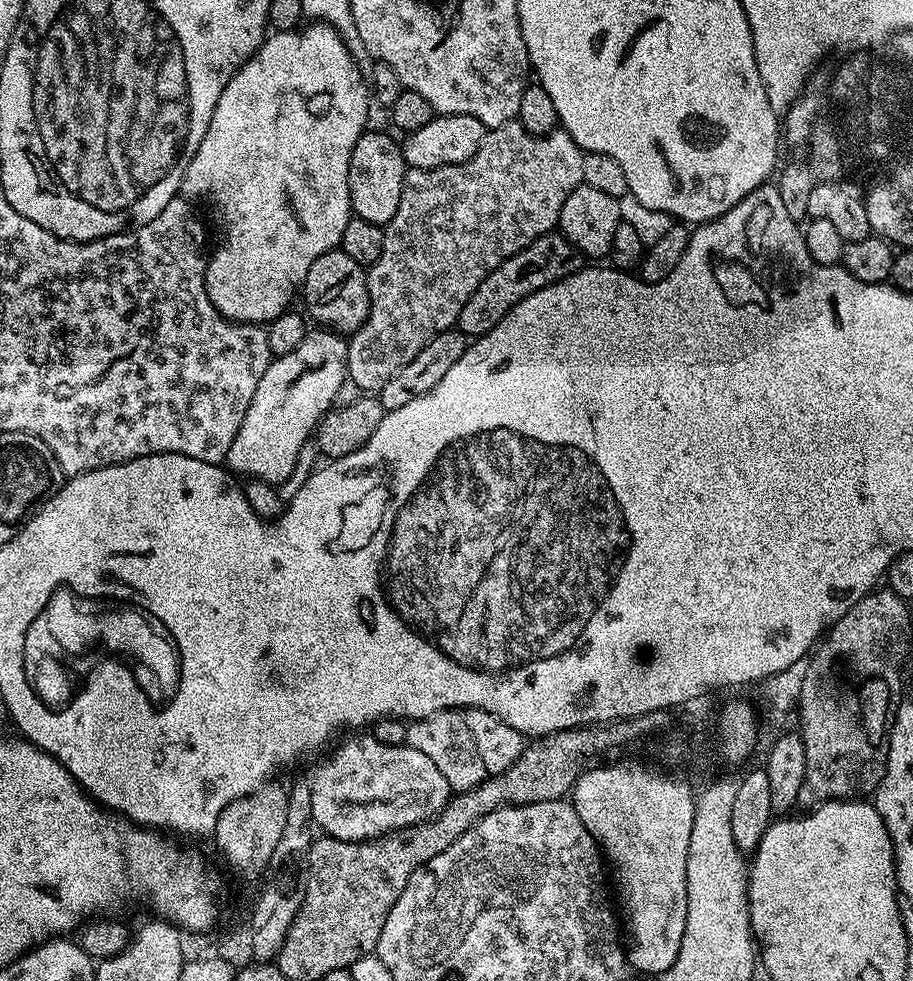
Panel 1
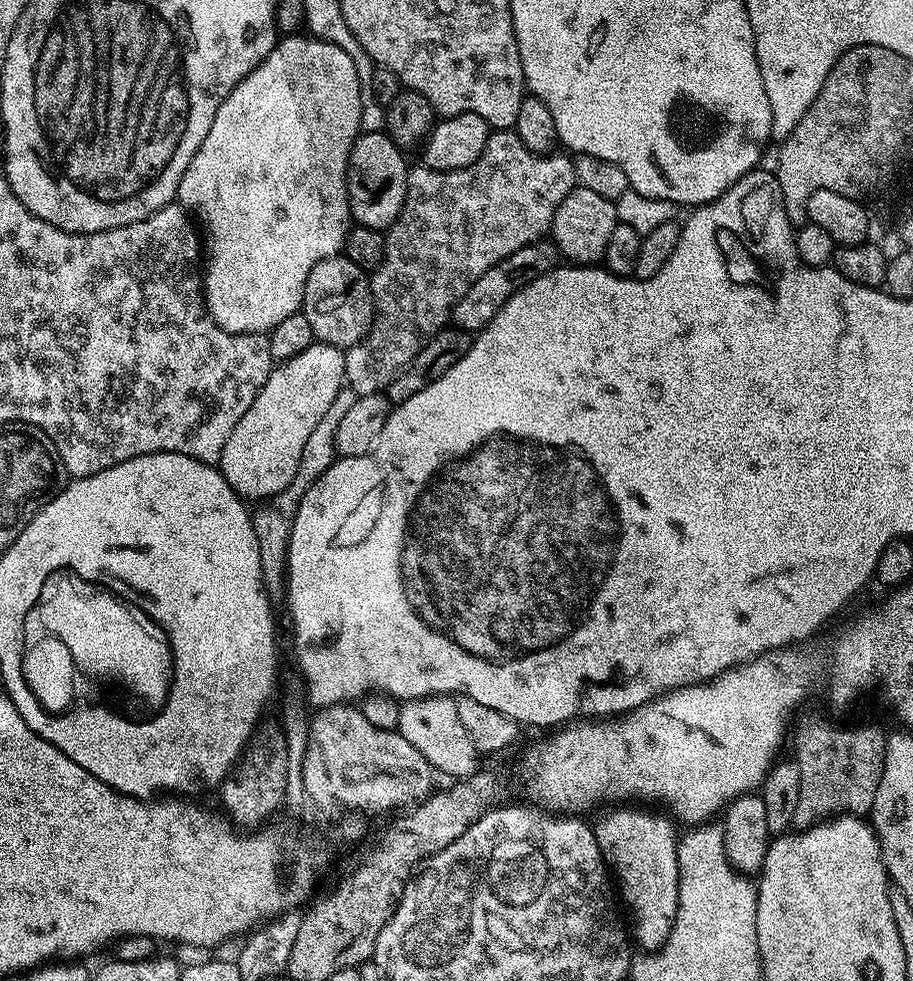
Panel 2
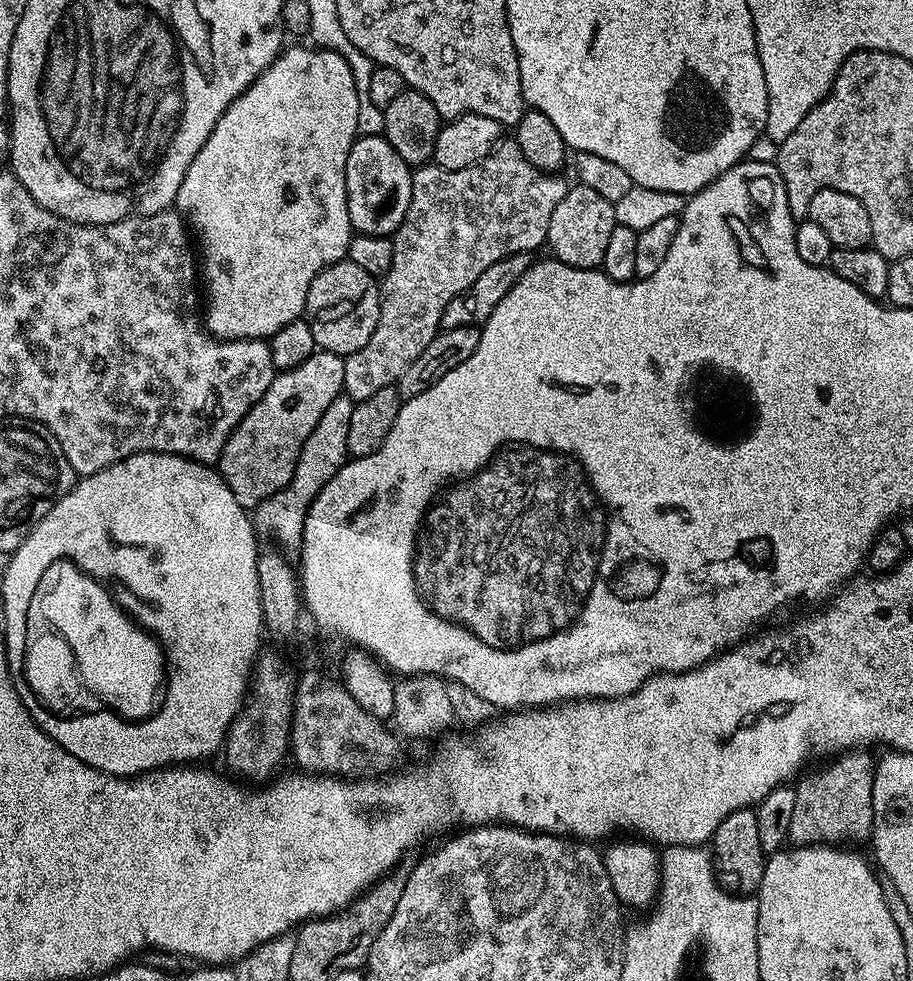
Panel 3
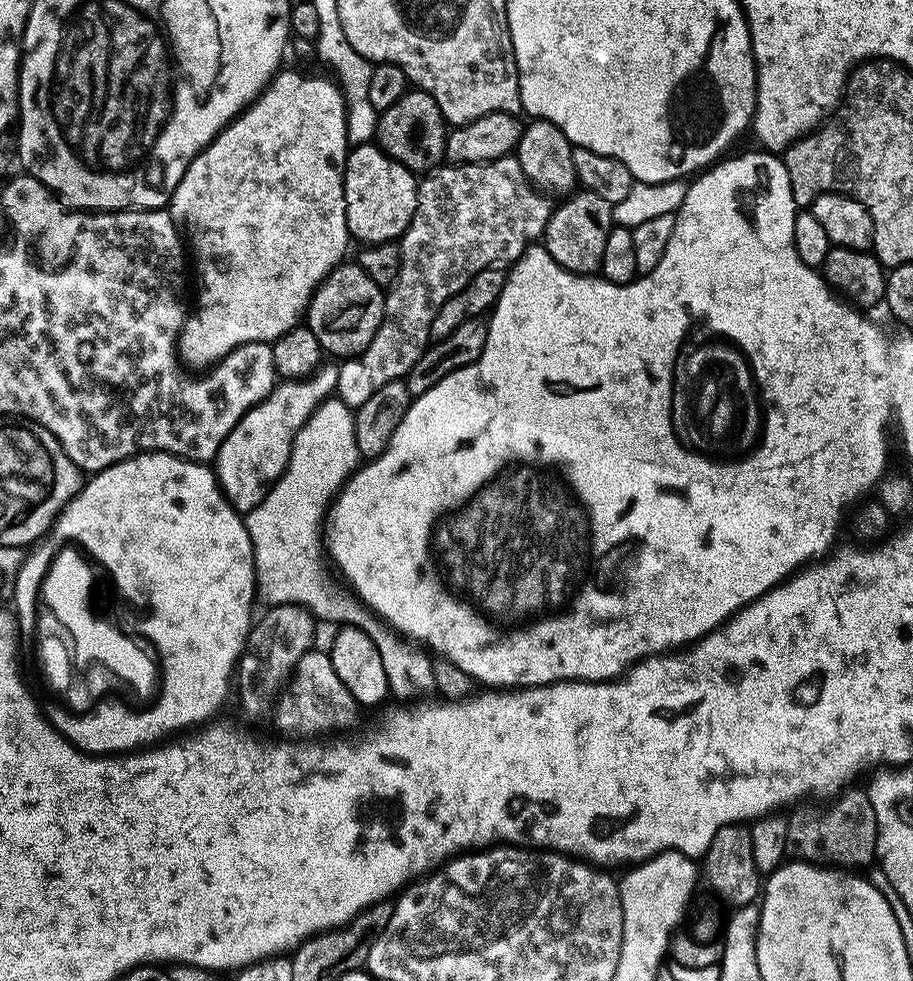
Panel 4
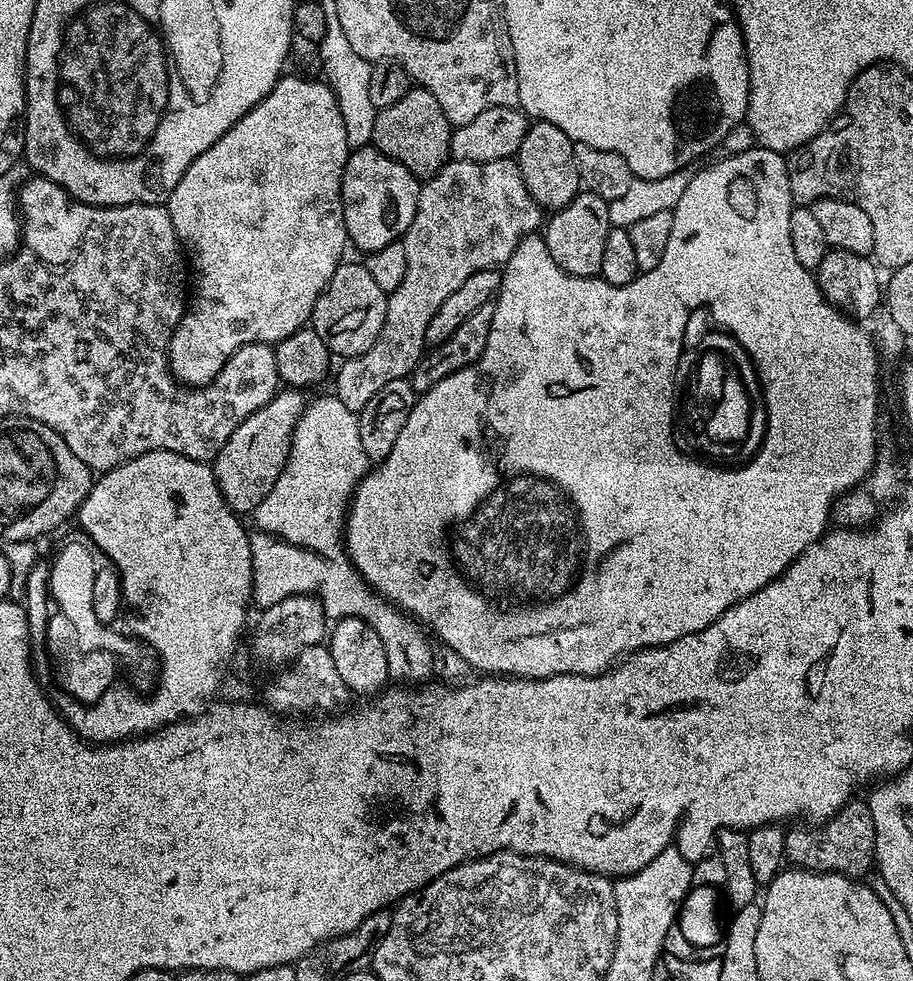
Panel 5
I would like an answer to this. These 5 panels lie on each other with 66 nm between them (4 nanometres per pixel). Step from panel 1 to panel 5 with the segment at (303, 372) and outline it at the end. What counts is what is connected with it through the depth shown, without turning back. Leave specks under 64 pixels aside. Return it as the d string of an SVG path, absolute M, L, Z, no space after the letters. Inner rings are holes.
M280 390L269 404L260 408L250 418L246 418L226 438L214 461L216 484L222 498L229 508L237 514L253 513L262 498L272 487L285 461L288 460L288 448L292 445L292 431L296 429L296 418L303 414L306 407L305 393L300 390Z

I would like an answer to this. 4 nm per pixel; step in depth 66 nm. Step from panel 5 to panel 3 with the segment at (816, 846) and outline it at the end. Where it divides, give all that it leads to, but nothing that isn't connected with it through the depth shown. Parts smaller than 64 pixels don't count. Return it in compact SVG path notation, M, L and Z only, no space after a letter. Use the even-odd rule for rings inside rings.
M849 750L833 755L821 768L805 771L795 781L794 814L788 840L801 848L844 846L847 840L867 841L872 835L874 756L868 750ZM832 760L832 761L831 761Z

